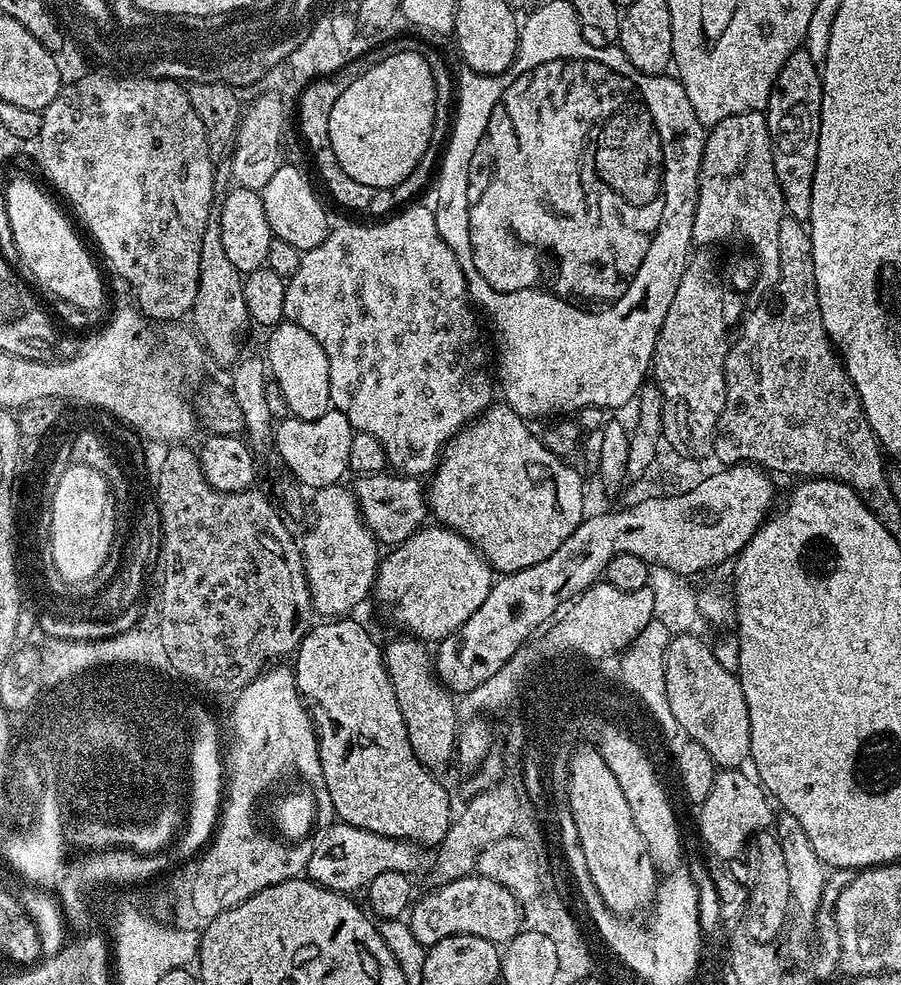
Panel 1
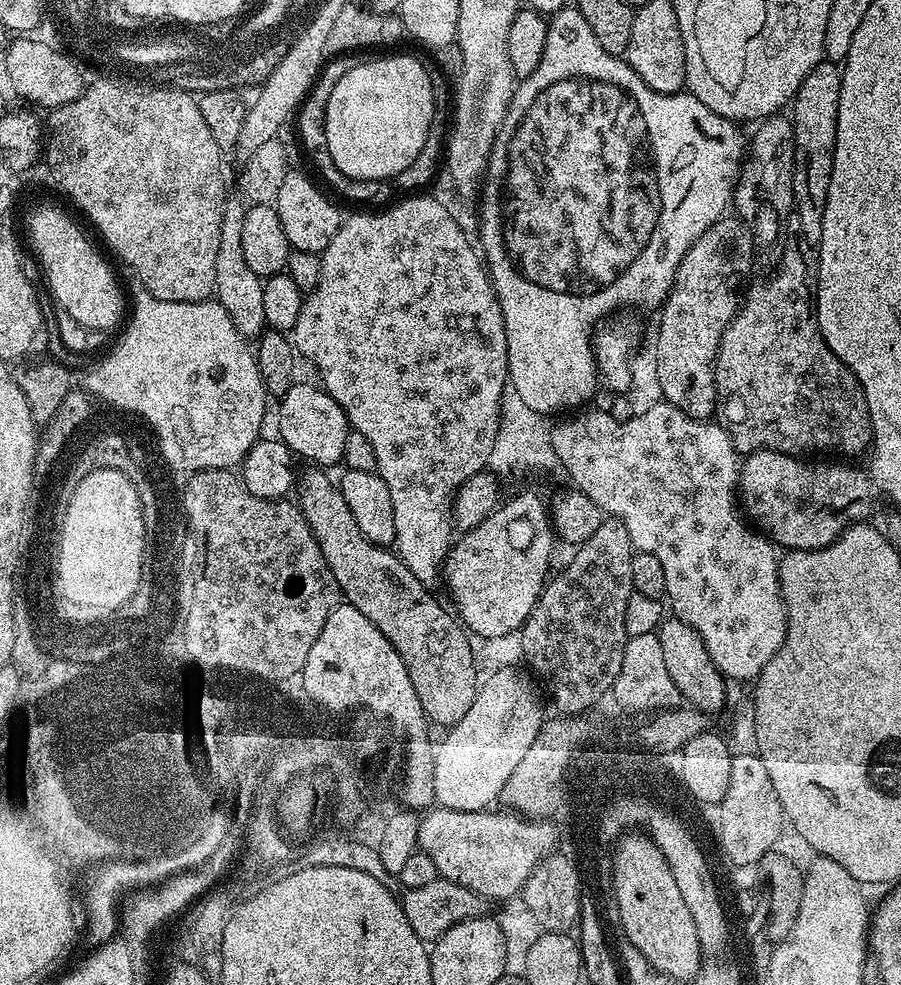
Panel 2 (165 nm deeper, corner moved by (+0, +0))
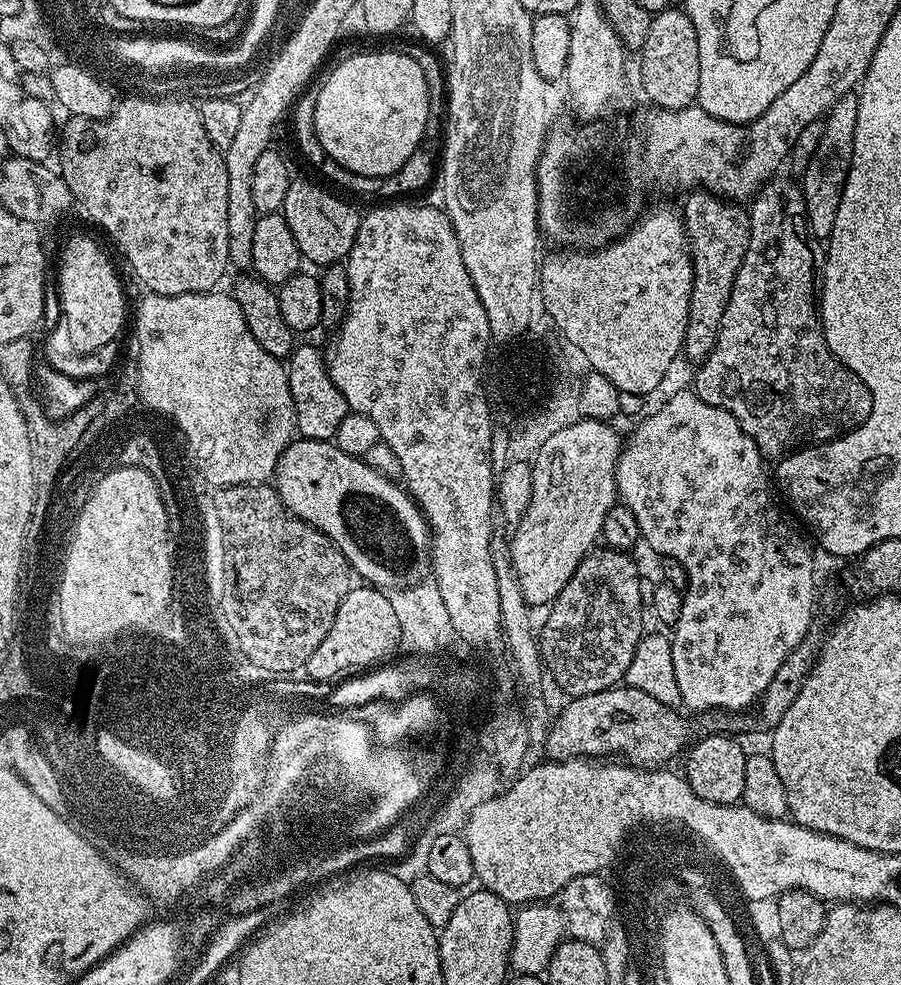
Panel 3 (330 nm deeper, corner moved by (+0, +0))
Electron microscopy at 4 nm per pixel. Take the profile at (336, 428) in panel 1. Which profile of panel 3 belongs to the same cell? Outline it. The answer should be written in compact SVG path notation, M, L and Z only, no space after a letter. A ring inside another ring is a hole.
M312 344L293 347L292 355L287 357L286 367L290 394L294 398L297 433L306 440L331 441L350 409L346 398L342 398L342 390L338 390L330 378L328 365L324 363L324 352Z

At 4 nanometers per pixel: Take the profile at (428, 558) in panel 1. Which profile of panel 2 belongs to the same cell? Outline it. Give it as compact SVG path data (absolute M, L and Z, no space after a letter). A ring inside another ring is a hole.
M520 492L513 500L505 499L496 511L483 517L478 526L467 529L453 543L452 551L442 569L443 583L448 583L452 600L456 603L458 620L473 637L485 636L488 640L500 640L503 636L519 633L534 610L541 592L549 579L548 567L552 564L552 540L554 524L540 505L536 492Z

